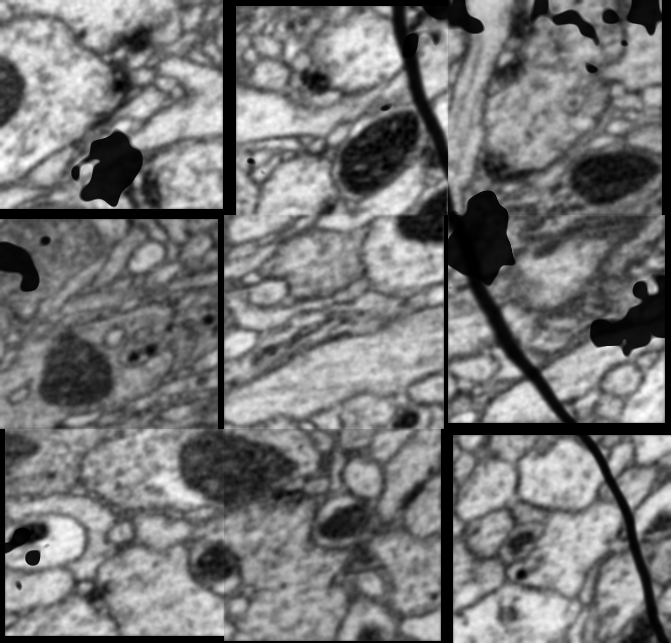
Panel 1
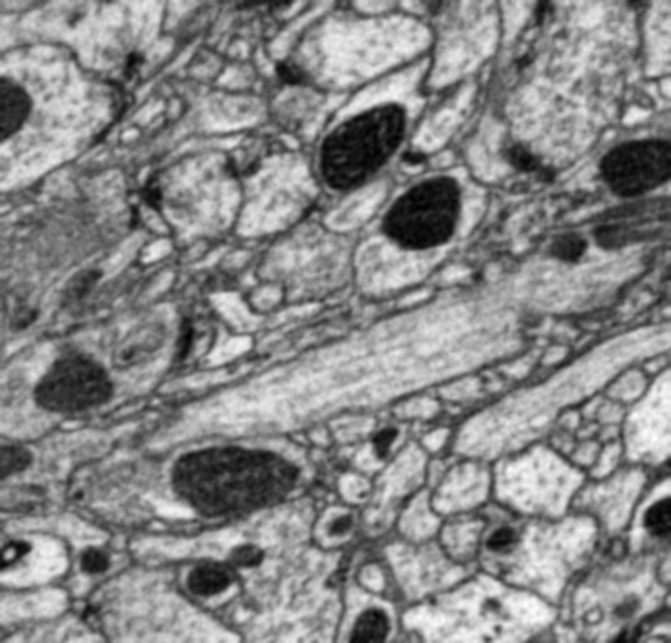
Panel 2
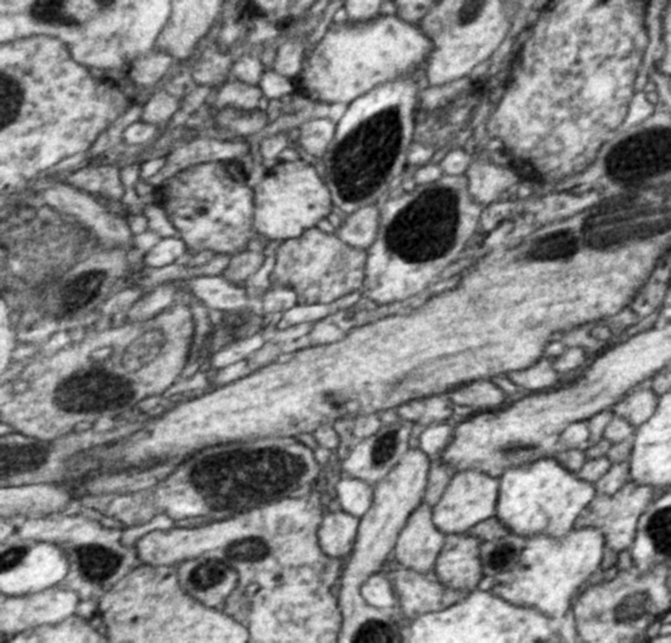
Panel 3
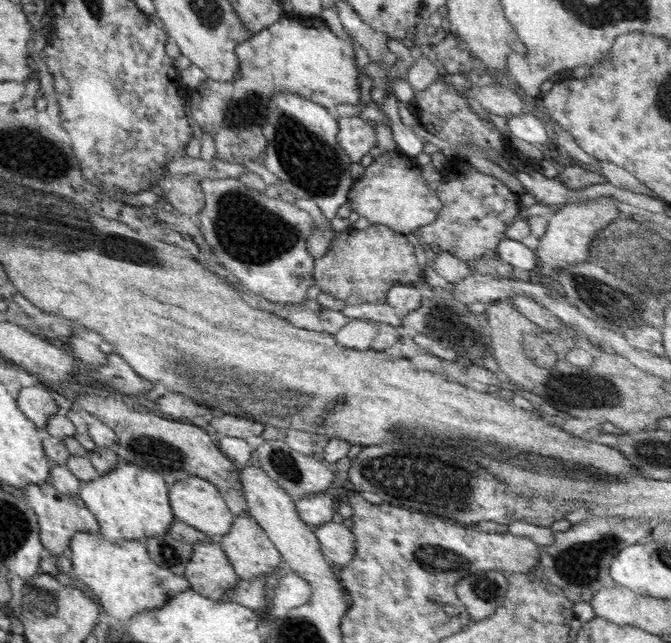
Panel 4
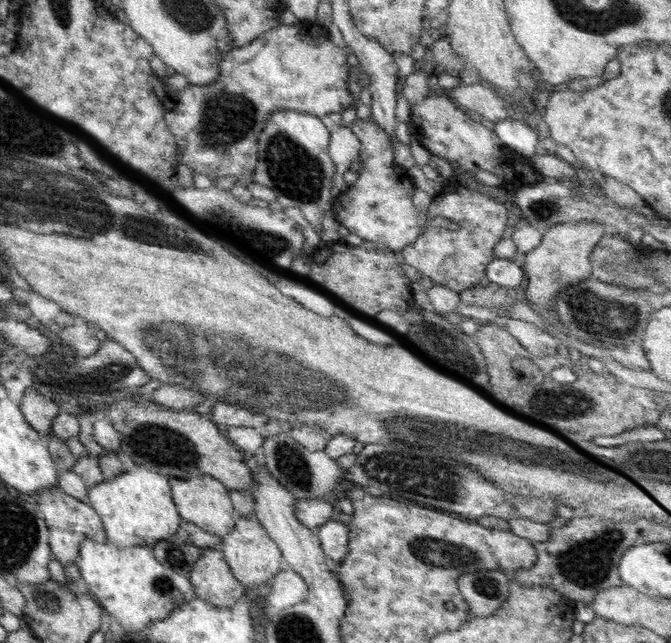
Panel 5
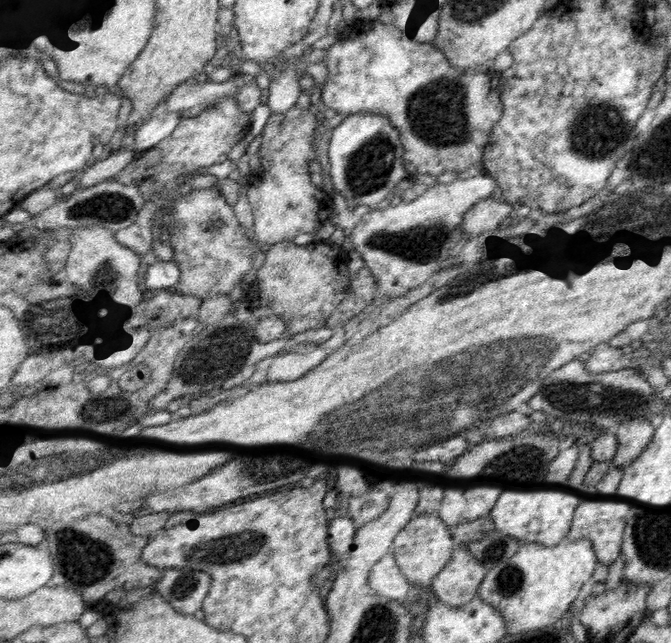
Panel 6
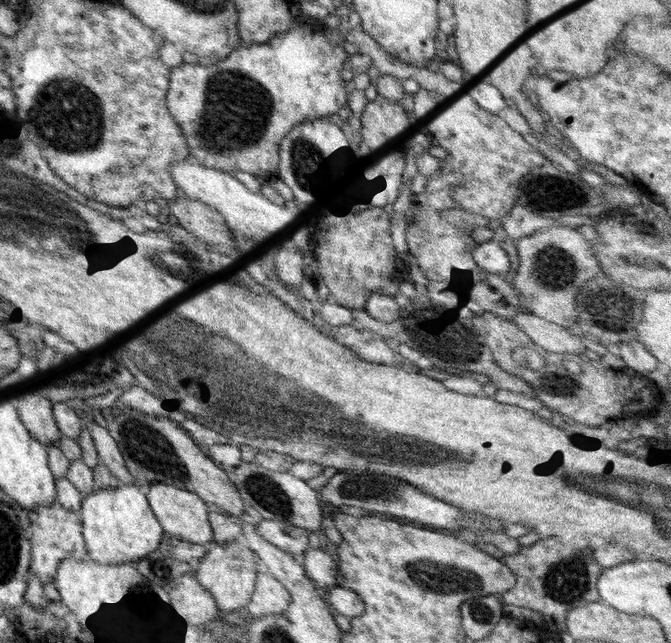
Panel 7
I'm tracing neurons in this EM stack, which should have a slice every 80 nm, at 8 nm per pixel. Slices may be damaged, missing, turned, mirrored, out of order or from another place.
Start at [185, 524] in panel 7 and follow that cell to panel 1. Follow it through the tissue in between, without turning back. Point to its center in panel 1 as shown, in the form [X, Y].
[490, 485]

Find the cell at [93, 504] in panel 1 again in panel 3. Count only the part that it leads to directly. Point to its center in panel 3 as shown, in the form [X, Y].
[96, 561]

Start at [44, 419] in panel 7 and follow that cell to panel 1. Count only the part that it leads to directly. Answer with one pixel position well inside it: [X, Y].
[621, 380]

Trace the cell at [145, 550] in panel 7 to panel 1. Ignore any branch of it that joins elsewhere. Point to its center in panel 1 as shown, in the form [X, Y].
[565, 475]

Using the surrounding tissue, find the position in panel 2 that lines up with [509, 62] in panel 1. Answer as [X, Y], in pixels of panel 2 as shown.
[534, 52]

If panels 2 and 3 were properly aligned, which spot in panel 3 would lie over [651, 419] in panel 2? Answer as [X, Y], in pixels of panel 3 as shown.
[663, 430]

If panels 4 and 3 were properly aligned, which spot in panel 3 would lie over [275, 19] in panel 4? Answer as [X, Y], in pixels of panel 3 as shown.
[395, 18]

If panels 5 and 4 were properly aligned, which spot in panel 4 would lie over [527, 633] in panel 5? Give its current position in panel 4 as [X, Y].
[527, 637]

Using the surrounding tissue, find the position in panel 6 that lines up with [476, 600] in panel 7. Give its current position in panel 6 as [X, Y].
[188, 577]

